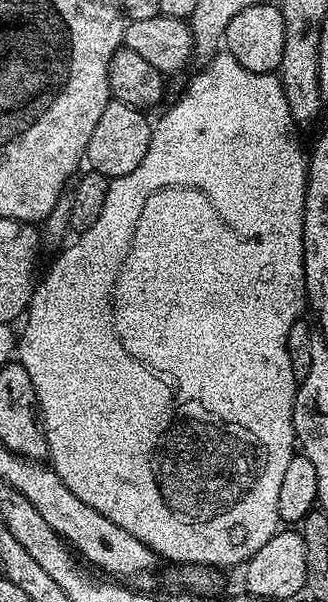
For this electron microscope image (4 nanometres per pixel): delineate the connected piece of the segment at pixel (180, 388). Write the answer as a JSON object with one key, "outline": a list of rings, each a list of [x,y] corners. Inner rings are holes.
{"outline":[[[217,53],[203,64],[204,71],[200,71],[188,83],[188,88],[184,91],[184,96],[161,117],[155,120],[152,136],[150,137],[150,149],[146,149],[146,157],[126,177],[118,177],[111,180],[108,184],[106,201],[102,205],[102,213],[98,213],[98,221],[90,225],[86,230],[79,232],[59,252],[60,256],[52,263],[52,268],[44,275],[44,280],[37,282],[32,289],[32,299],[28,303],[26,318],[23,320],[24,332],[18,335],[18,361],[30,373],[30,381],[34,381],[34,393],[40,408],[40,418],[44,424],[46,441],[48,442],[48,459],[52,470],[62,477],[66,489],[74,493],[74,497],[79,497],[90,505],[90,509],[98,509],[102,517],[110,517],[118,529],[126,529],[133,537],[138,537],[142,545],[146,545],[161,560],[169,559],[175,565],[187,565],[197,563],[203,567],[236,567],[247,563],[248,558],[270,537],[275,535],[281,526],[278,517],[278,493],[282,486],[282,480],[286,474],[286,465],[290,465],[297,446],[294,425],[292,424],[292,406],[298,380],[294,369],[290,365],[290,353],[288,352],[288,338],[290,337],[290,325],[294,325],[306,311],[306,292],[304,289],[304,194],[308,188],[308,165],[306,151],[300,148],[300,135],[298,124],[290,113],[290,105],[286,103],[286,93],[282,89],[279,78],[275,74],[250,73],[250,69],[242,69],[238,61],[227,53]]]}

